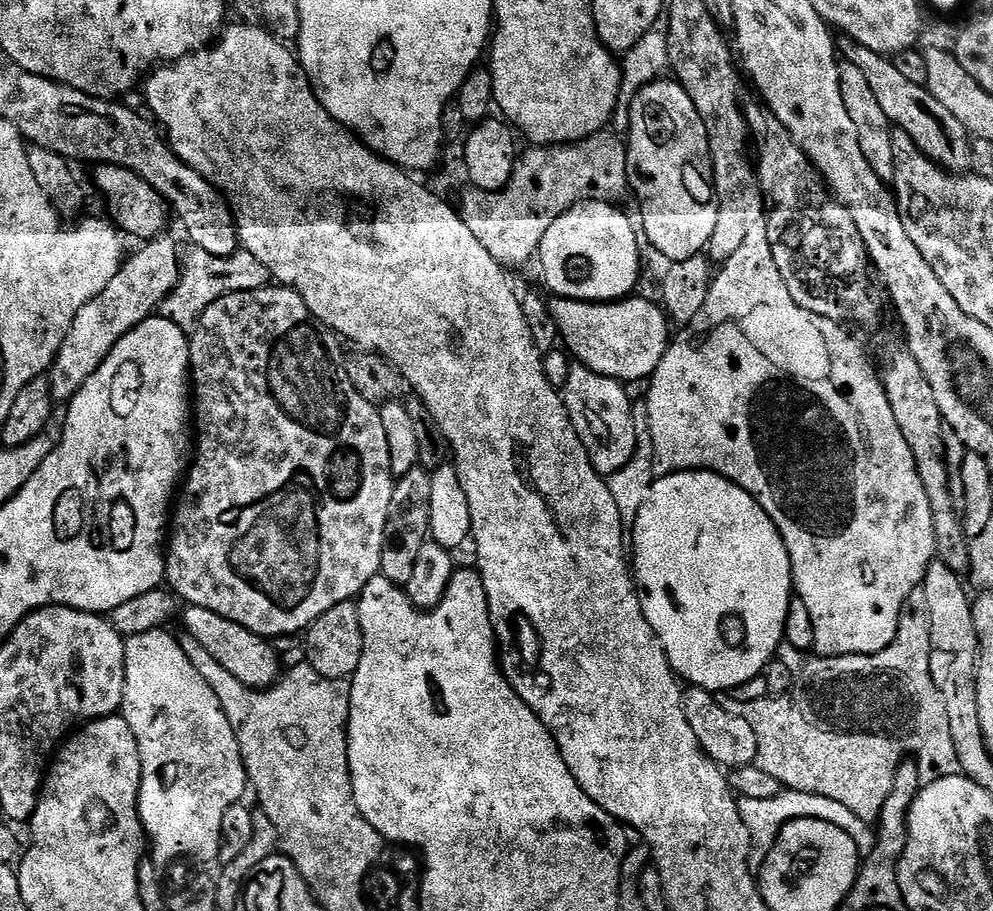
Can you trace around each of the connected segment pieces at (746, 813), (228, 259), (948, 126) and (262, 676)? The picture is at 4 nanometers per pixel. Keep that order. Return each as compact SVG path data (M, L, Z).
M782 790L774 798L746 798L741 796L738 803L742 822L752 839L752 849L748 855L748 868L753 874L758 874L764 869L768 851L774 846L774 842L782 829L790 821L801 820L802 818L814 818L822 822L830 822L830 826L838 826L838 830L846 830L846 834L850 834L850 838L854 838L861 857L868 856L870 850L874 850L876 828L871 824L862 822L862 818L858 818L858 814L852 813L847 806L842 806L842 802L834 802L834 798L826 798L822 794Z
M201 248L191 249L189 253L183 257L178 286L160 307L161 315L184 331L193 331L201 314L218 298L228 296L230 293L249 292L269 287L270 277L266 266L262 266L262 262L254 258L254 254L237 250L233 255L221 257L207 254Z
M840 34L835 37L835 42L839 55L847 63L858 66L862 74L866 74L866 82L870 82L870 90L874 90L882 110L886 110L888 121L899 131L910 134L914 146L918 146L926 158L933 160L945 172L968 174L973 171L973 137L969 136L962 122L958 122L958 118L954 118L954 114L950 114L950 110L946 110L946 106L942 106L942 102L938 102L938 98L928 92L927 87L910 82L897 69L892 58L869 50L867 46L862 46L862 42L854 42L854 38Z
M188 606L183 609L182 620L183 616L183 631L192 636L194 642L198 642L198 646L206 646L206 650L210 650L210 658L214 658L218 666L226 666L226 670L230 670L230 674L234 674L238 682L242 682L247 688L263 690L271 688L279 681L282 675L282 660L265 637L238 626L238 622L222 618L222 614L214 614L214 610Z

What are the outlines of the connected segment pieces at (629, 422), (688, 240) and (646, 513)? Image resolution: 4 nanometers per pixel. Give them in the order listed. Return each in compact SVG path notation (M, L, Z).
M573 363L568 384L562 389L564 405L574 430L578 430L578 438L582 438L582 446L586 446L586 454L594 470L605 478L622 470L636 449L633 401L628 400L628 392L624 388L627 387L621 381L594 374L585 364Z
M661 78L639 92L632 104L632 125L626 143L628 187L640 199L643 239L647 243L649 240L653 250L661 252L668 262L701 255L710 234L714 234L714 226L718 226L716 183L708 131L680 83Z
M671 472L652 481L650 494L646 494L646 502L638 510L638 518L630 529L630 568L634 573L636 592L640 595L640 605L644 617L650 622L654 634L660 639L662 650L670 662L672 671L681 681L691 687L704 688L713 694L728 694L732 688L740 688L752 679L759 677L768 663L781 651L785 643L784 627L786 614L790 610L790 602L794 599L792 583L792 567L790 554L782 542L780 532L774 526L770 514L758 506L758 502L742 486L730 482L716 472Z

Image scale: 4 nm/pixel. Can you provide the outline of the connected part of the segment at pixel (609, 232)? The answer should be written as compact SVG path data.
M588 200L585 204L576 204L542 238L538 253L538 264L544 271L544 280L548 283L551 295L565 300L590 300L593 302L611 302L631 297L640 280L640 244L637 225L624 212L619 212L616 204L607 204L601 200Z

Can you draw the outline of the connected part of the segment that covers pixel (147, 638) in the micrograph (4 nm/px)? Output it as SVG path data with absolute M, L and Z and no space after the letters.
M150 630L146 634L130 636L124 642L124 703L122 715L124 721L134 730L134 738L138 742L140 755L140 823L144 826L147 839L150 841L150 858L158 866L164 866L179 856L193 856L196 860L215 861L220 854L220 835L222 834L222 818L230 806L241 803L245 799L244 791L249 791L248 775L242 762L242 754L238 746L238 738L234 734L234 726L230 726L230 718L226 718L226 710L222 710L222 702L210 690L210 682L194 670L190 658L182 650L179 639L171 636L168 630Z

